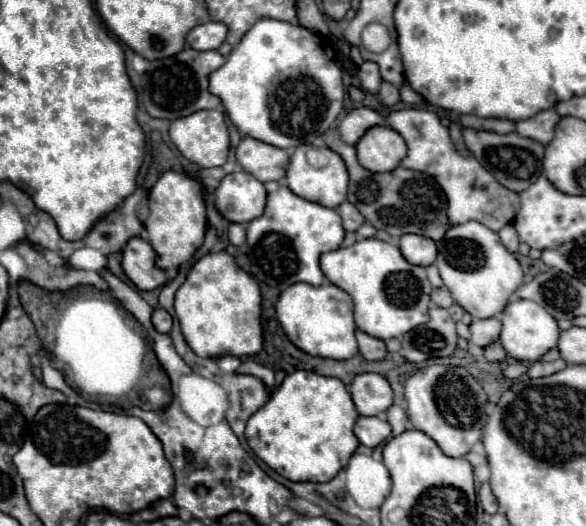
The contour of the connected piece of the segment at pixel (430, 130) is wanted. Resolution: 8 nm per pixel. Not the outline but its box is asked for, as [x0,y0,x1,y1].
[387,109,519,231]

